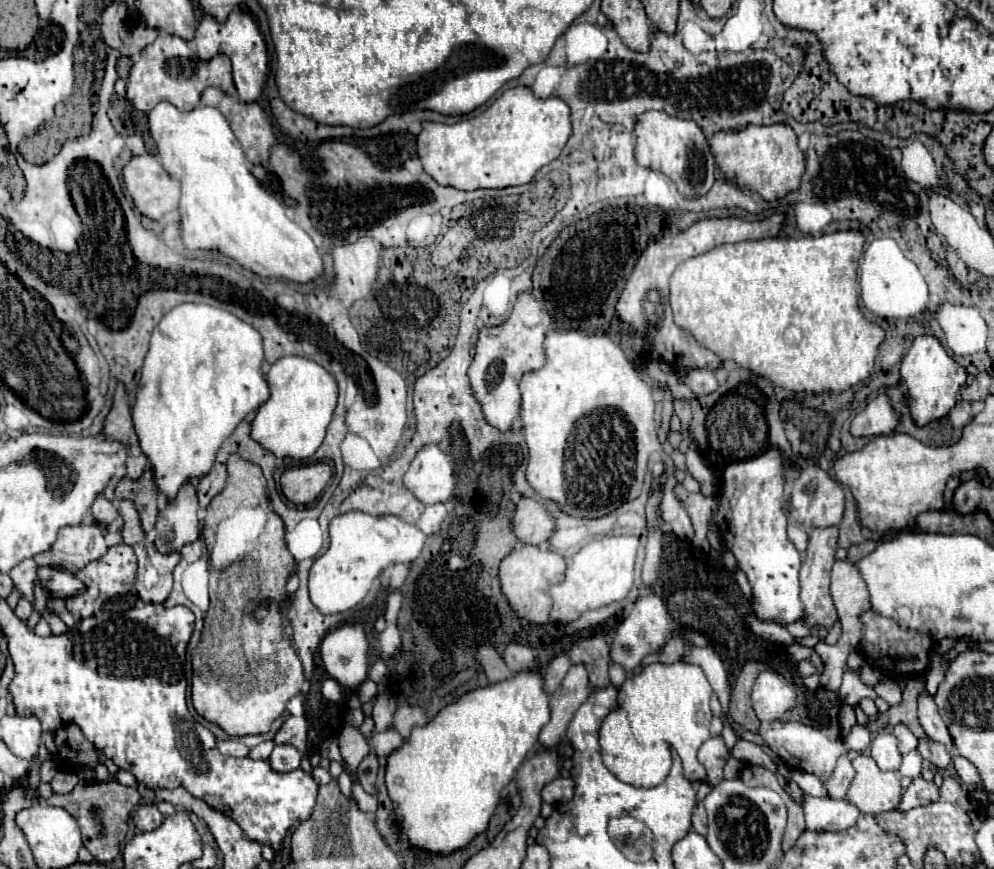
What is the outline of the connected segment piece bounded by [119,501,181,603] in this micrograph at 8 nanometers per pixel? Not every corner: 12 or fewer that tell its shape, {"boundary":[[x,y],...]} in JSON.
{"boundary":[[121,501],[123,543],[137,559],[137,595],[163,603],[179,553],[159,553],[133,501]]}

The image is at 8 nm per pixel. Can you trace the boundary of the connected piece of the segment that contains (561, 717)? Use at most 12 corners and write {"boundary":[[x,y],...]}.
{"boundary":[[573,665],[551,695],[543,747],[559,743],[591,685],[585,665]]}

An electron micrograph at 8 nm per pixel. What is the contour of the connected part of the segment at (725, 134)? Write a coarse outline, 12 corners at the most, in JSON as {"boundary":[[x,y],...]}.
{"boundary":[[785,123],[717,131],[709,145],[725,179],[767,201],[805,171]]}

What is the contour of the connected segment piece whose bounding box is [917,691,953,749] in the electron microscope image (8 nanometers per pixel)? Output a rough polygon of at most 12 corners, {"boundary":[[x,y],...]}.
{"boundary":[[917,697],[919,723],[931,739],[951,749],[951,735],[933,697]]}

